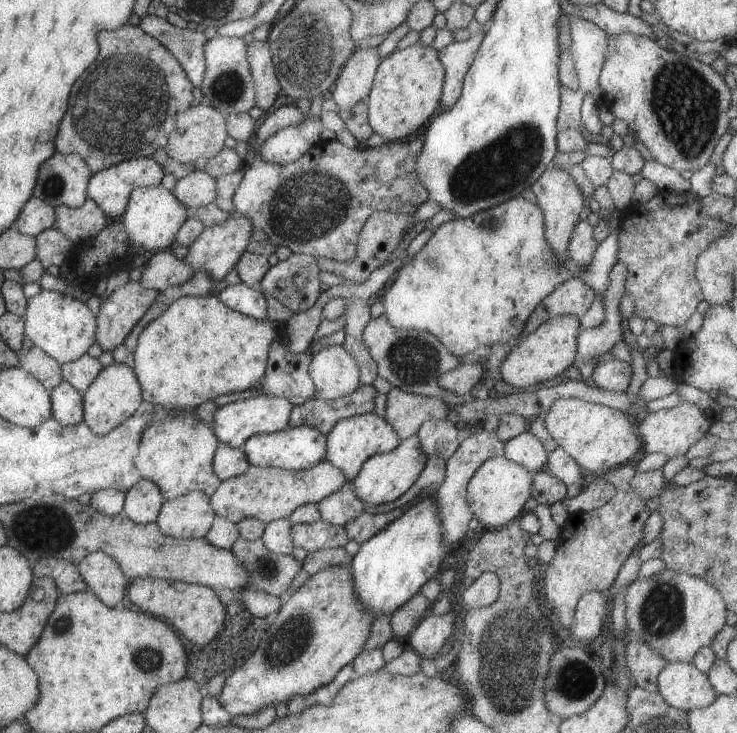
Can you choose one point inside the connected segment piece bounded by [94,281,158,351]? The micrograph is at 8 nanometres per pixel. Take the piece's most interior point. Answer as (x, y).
(118, 312)

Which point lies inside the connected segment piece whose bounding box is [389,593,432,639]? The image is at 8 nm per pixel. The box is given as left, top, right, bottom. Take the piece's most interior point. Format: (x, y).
(402, 621)

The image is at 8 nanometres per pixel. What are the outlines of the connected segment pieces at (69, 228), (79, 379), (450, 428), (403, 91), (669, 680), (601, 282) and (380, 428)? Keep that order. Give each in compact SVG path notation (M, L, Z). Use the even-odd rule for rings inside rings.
M87 198L77 208L54 207L55 220L53 228L57 229L74 244L91 240L109 221L104 212Z
M83 353L73 362L60 365L63 381L68 382L77 392L82 393L102 369L98 359Z
M447 419L423 422L416 436L419 438L421 452L426 457L439 456L447 460L459 447L457 428Z
M414 43L393 51L381 59L367 102L367 119L373 133L392 142L414 134L440 107L442 84L445 76L437 50L431 45Z
M667 661L657 675L656 683L663 700L684 711L706 707L716 697L707 675L692 662Z
M519 195L472 216L449 220L433 231L421 250L398 270L395 280L380 299L383 304L382 315L393 328L429 332L447 348L449 354L461 358L479 346L507 344L519 338L527 318L535 310L539 300L543 300L557 284L562 284L571 276L583 280L595 295L605 296L609 284L608 271L619 260L619 228L609 232L605 241L598 244L585 270L577 268L577 264L573 265L568 258L563 263L559 262L553 250L547 246L544 234L541 208L523 200Z
M364 413L339 420L331 428L331 431L325 435L325 440L327 440L327 448L325 448L324 460L327 460L331 466L339 468L339 471L343 472L346 481L351 481L357 476L361 464L367 458L391 452L391 450L395 450L395 446L400 442L393 428L389 426L384 418L379 418L375 413Z

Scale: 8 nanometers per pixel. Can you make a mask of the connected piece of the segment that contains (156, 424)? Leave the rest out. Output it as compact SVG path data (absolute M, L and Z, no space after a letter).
M181 409L179 412L169 412L167 416L153 417L142 428L138 453L133 457L133 464L143 478L156 484L164 500L185 496L193 490L199 490L207 497L211 496L220 484L213 472L213 456L218 443L212 429L195 416L187 416Z

